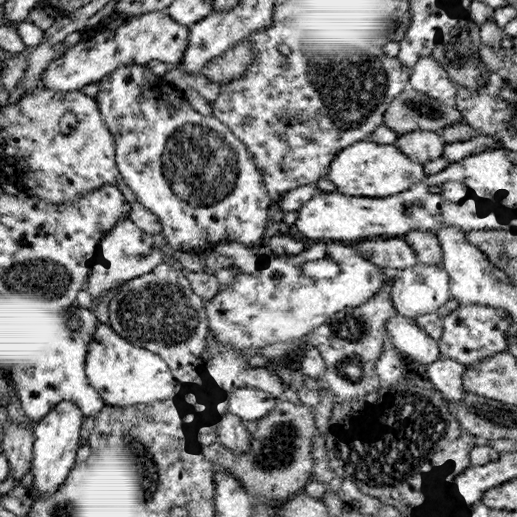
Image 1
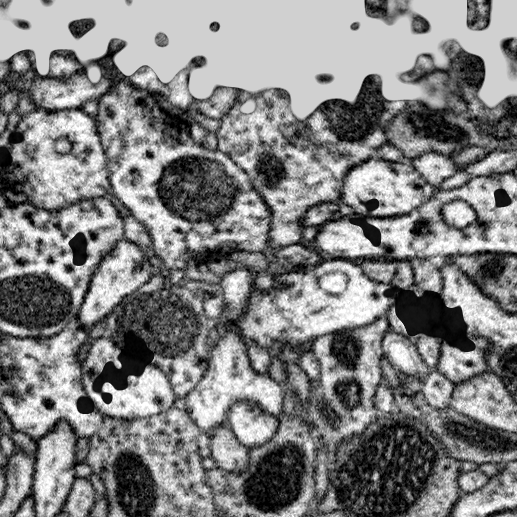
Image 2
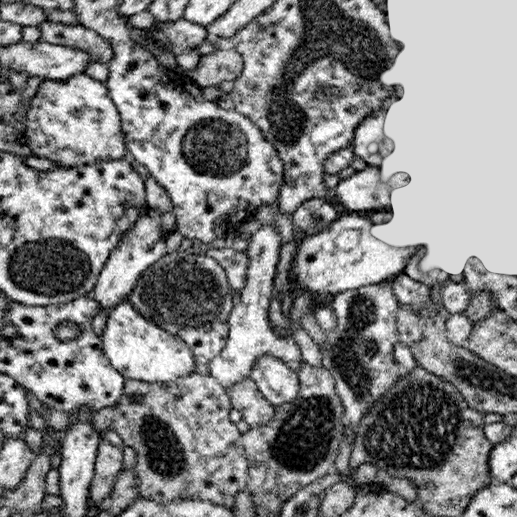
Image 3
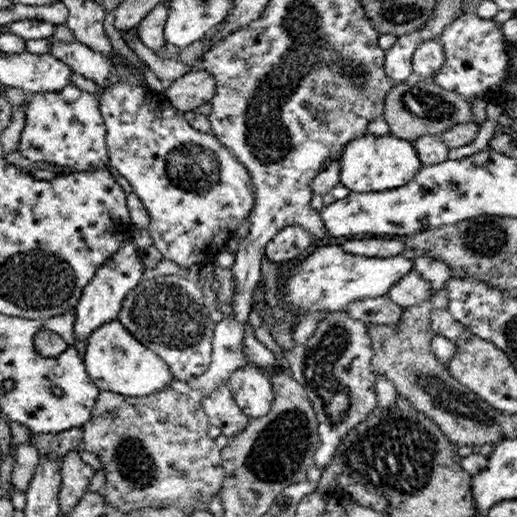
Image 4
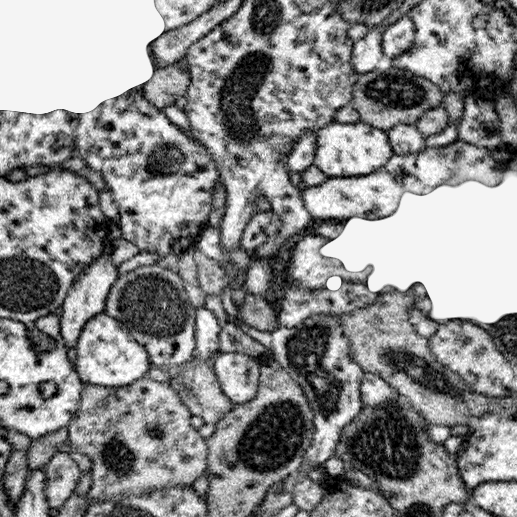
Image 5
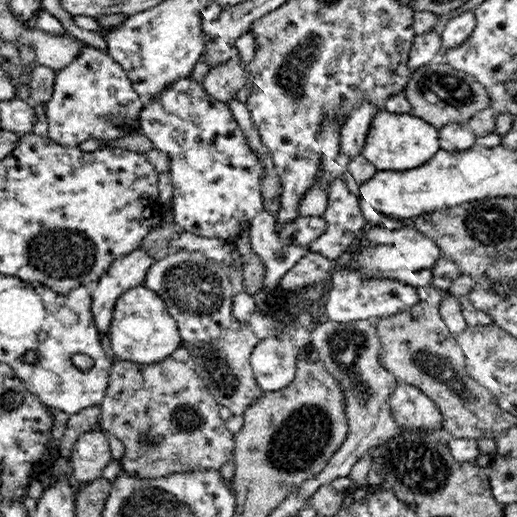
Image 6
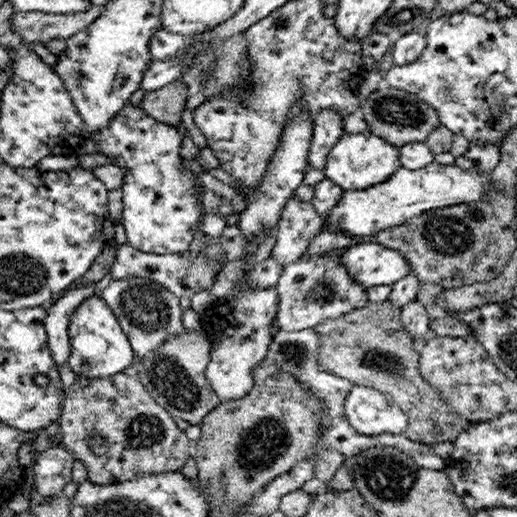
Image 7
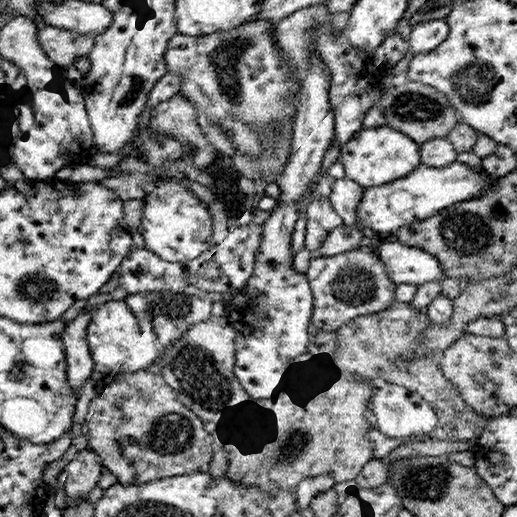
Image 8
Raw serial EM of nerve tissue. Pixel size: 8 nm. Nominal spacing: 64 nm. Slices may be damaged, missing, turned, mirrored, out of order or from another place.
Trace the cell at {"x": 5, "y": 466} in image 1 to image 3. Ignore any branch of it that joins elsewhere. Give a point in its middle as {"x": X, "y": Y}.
{"x": 17, "y": 458}

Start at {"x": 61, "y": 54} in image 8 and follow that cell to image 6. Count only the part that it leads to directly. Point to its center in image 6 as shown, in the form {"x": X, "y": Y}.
{"x": 79, "y": 4}

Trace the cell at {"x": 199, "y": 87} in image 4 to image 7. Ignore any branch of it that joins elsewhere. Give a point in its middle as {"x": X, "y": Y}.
{"x": 165, "y": 104}

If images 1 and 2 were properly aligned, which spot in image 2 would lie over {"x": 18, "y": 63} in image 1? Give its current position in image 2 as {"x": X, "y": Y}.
{"x": 20, "y": 79}

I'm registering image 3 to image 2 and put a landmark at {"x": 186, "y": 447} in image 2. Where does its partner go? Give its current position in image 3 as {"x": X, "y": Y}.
{"x": 215, "y": 411}

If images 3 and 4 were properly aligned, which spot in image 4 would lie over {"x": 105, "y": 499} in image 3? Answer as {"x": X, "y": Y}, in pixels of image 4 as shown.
{"x": 72, "y": 515}

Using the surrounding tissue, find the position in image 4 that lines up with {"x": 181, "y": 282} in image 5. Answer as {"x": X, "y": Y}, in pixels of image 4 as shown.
{"x": 200, "y": 294}

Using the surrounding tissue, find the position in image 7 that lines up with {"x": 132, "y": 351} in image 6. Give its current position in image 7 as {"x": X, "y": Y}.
{"x": 88, "y": 369}

